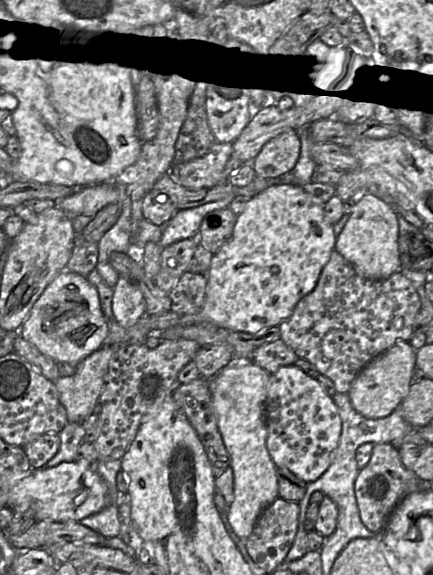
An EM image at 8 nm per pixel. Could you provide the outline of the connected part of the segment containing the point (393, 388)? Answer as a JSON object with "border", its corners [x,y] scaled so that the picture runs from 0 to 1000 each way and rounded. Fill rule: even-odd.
{"border":[[[919,591],[903,605],[855,628],[824,652],[804,682],[813,706],[852,729],[901,722],[940,687],[958,640],[961,609],[947,595]]]}

